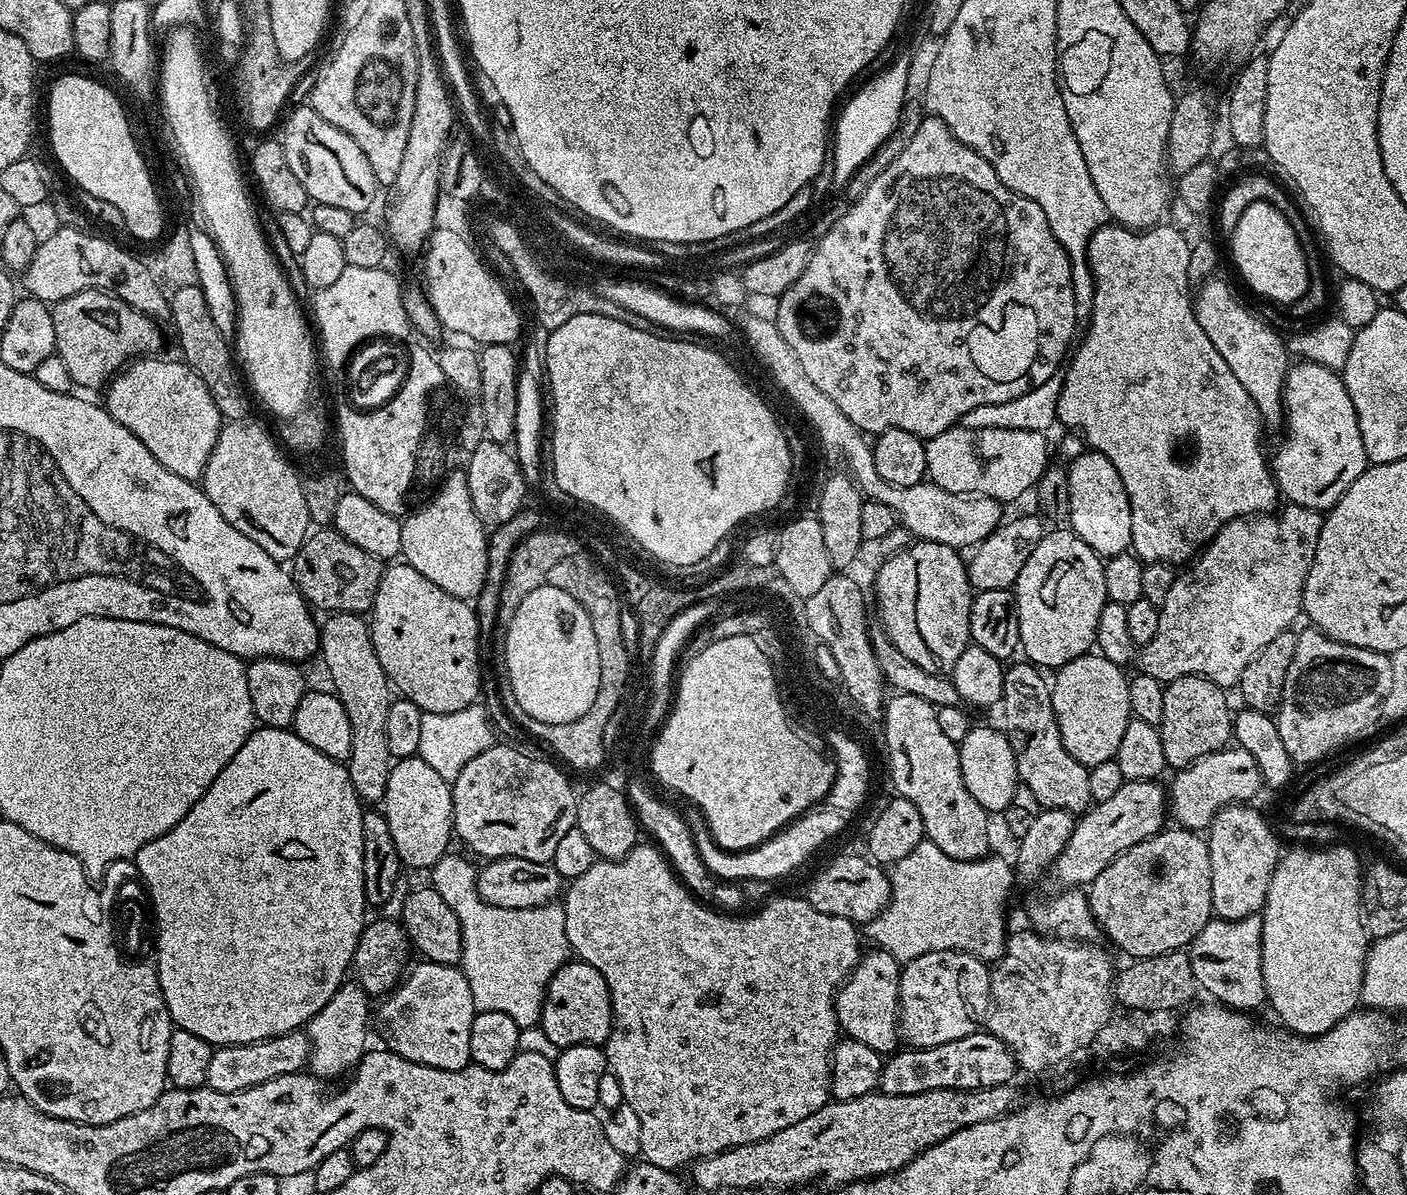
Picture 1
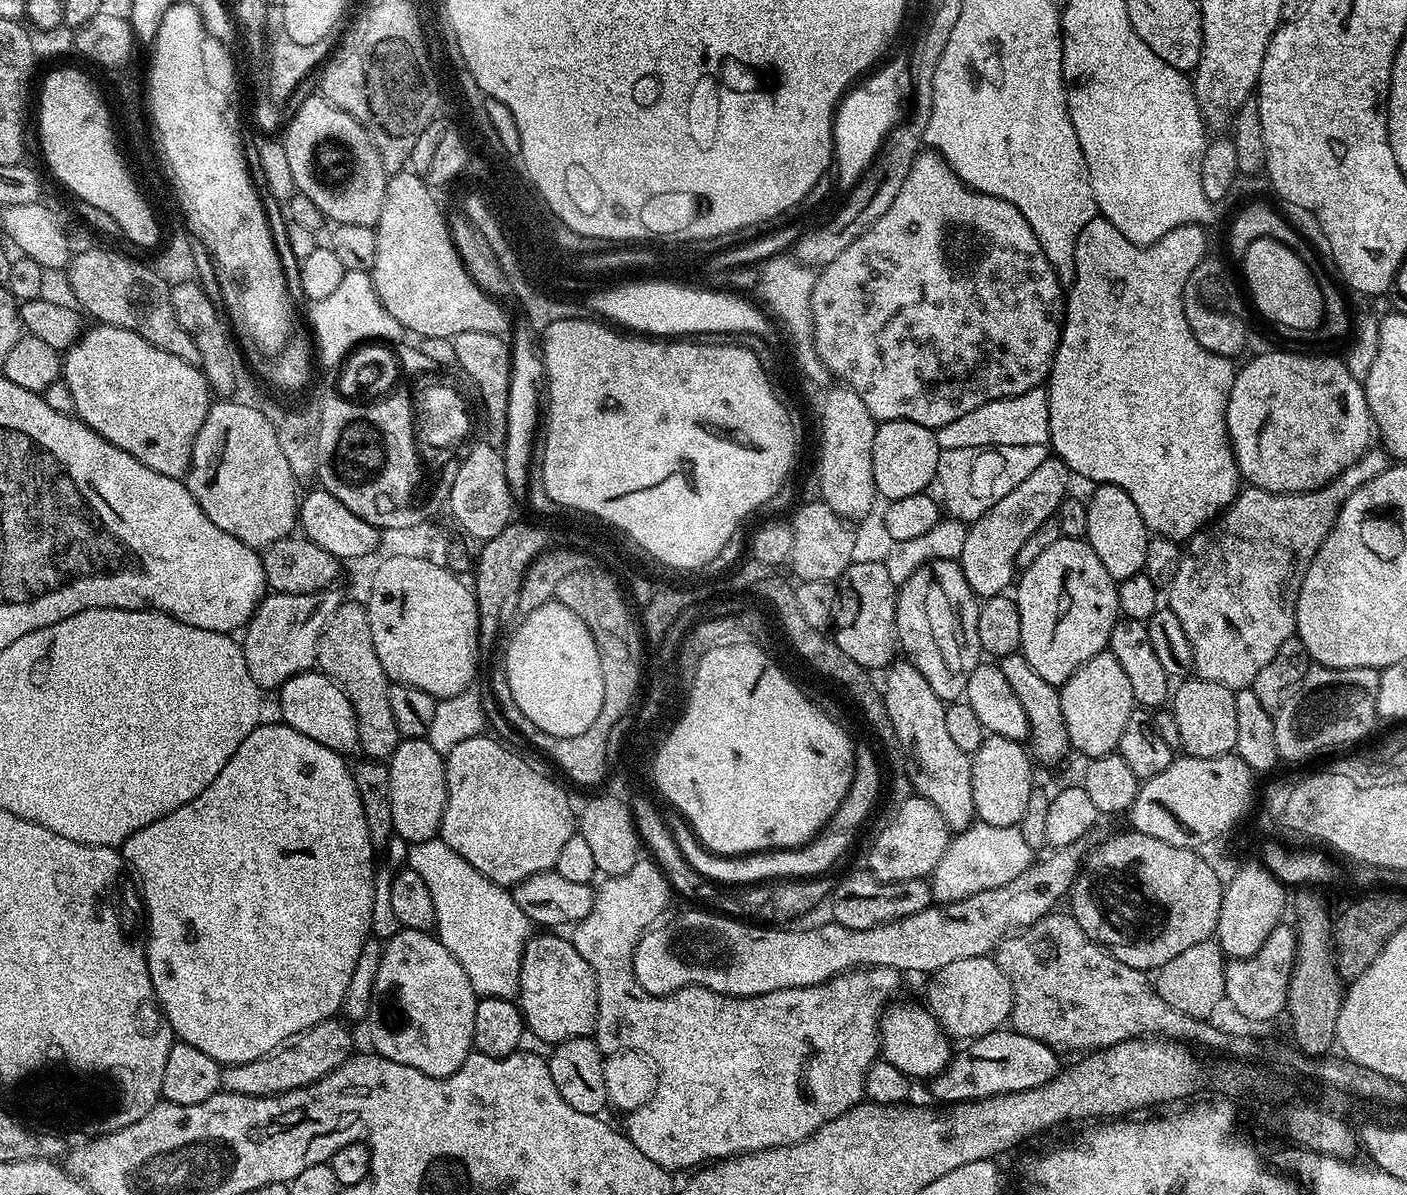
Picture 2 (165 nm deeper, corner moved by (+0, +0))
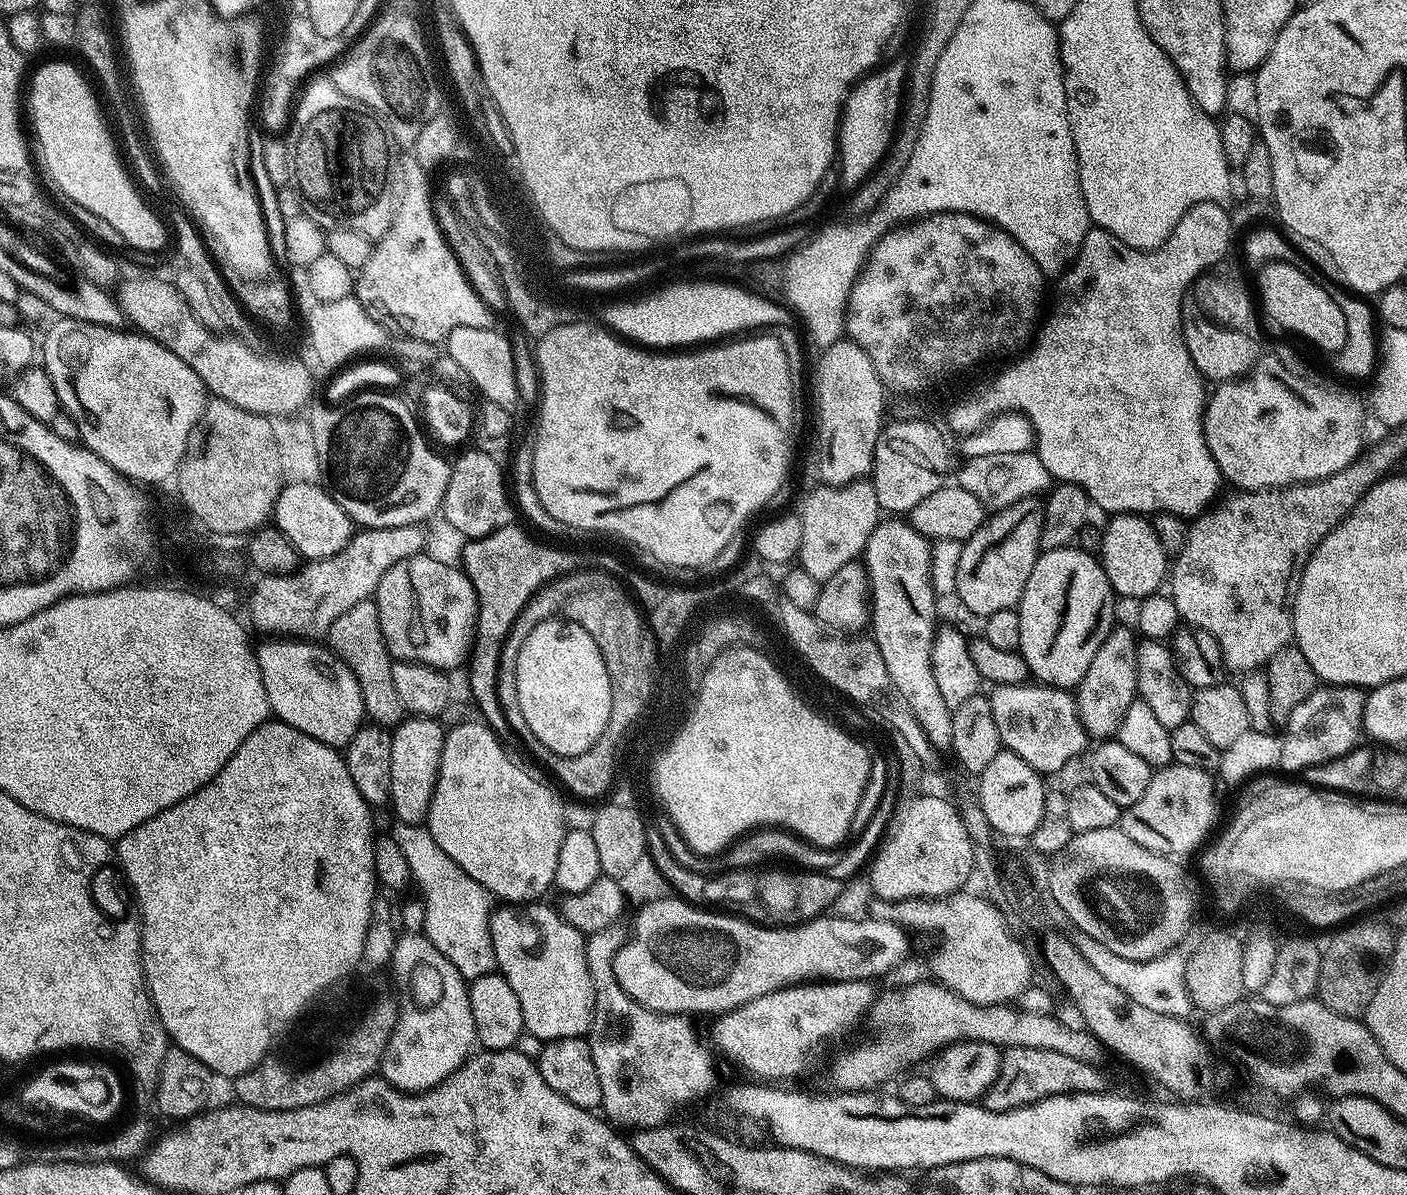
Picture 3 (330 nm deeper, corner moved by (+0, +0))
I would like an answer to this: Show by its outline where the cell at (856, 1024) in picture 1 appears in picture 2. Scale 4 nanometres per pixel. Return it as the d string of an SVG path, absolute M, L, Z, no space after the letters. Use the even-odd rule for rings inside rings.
M892 1002L883 1009L880 1018L880 1052L890 1066L898 1066L902 1074L909 1078L937 1076L954 1055L949 1037L936 1022L935 1016L923 1003L896 1004Z

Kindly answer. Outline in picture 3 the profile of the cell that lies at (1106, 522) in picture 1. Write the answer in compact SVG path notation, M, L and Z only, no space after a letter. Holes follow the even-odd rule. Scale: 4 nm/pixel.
M1122 512L1111 517L1108 525L1103 525L1101 534L1101 548L1098 553L1099 562L1104 567L1106 578L1110 582L1113 593L1117 597L1129 596L1133 602L1139 602L1146 596L1153 596L1154 593L1161 591L1166 577L1170 572L1170 557L1162 550L1162 544L1158 542L1158 534L1154 534L1151 519L1145 518L1140 514Z

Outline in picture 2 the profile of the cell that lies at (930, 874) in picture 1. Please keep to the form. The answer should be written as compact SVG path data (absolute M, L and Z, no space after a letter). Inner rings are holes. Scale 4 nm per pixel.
M973 822L965 832L957 832L949 839L946 854L942 854L938 866L932 871L930 883L933 901L941 905L952 904L982 890L1006 886L1006 882L1014 882L1014 878L1018 878L1018 874L1022 874L1022 870L1032 863L1034 853L1030 846L1026 846L1019 827Z

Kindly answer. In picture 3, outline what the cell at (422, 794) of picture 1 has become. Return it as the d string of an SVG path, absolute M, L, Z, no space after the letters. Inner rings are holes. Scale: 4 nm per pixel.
M426 716L406 718L391 729L390 742L390 808L395 819L402 824L424 824L428 807L434 794L434 786L440 769L440 755L444 745L445 725Z

